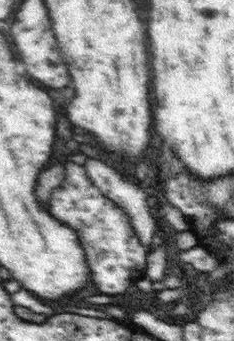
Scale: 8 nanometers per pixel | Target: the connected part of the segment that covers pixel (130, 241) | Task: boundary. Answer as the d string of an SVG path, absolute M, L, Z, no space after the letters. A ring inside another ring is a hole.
M73 162L67 164L67 184L63 190L55 190L51 198L51 214L69 224L77 230L79 240L83 242L89 268L93 276L97 276L99 292L103 294L123 294L133 284L138 283L139 278L146 276L146 258L148 252L135 236L130 218L126 212L119 208L115 202L105 198L97 186L91 184L87 178L87 172L83 166L77 166Z

